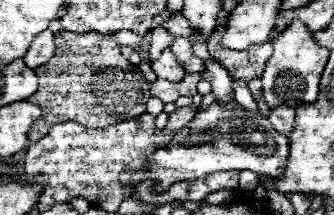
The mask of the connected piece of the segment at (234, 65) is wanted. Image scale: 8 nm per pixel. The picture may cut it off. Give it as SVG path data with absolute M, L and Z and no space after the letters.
M271 43L256 44L245 51L230 51L224 47L224 69L244 83L260 77L264 71L264 61L271 56Z

